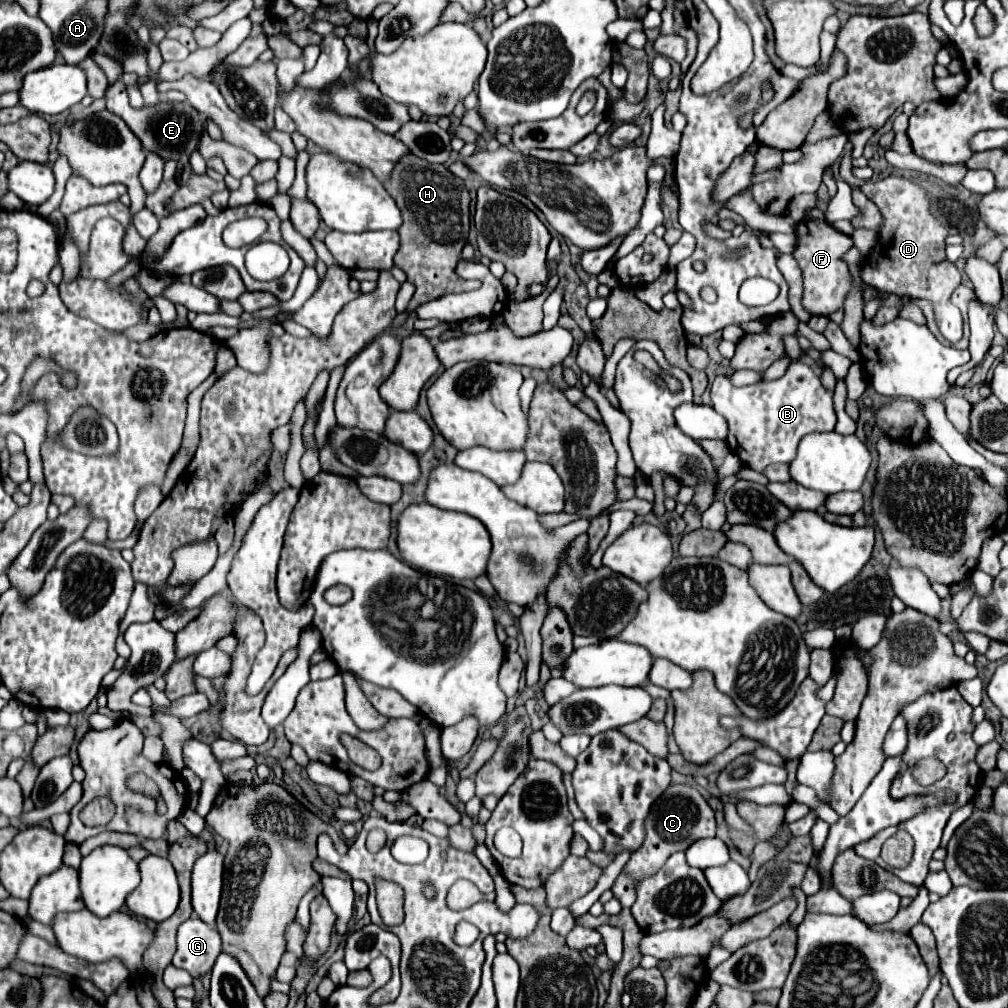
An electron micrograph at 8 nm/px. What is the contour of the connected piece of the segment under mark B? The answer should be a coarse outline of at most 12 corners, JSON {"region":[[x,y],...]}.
{"region":[[801,361],[747,387],[717,375],[727,445],[763,471],[833,431],[833,393]]}

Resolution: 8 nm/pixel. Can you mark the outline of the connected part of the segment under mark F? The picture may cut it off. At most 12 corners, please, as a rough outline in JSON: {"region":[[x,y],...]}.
{"region":[[801,219],[793,257],[803,271],[803,307],[843,307],[851,275],[849,235],[825,219]]}

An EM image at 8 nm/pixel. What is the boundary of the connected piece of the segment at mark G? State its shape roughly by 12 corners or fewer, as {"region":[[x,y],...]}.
{"region":[[199,917],[179,925],[173,965],[193,979],[207,975],[221,937]]}

